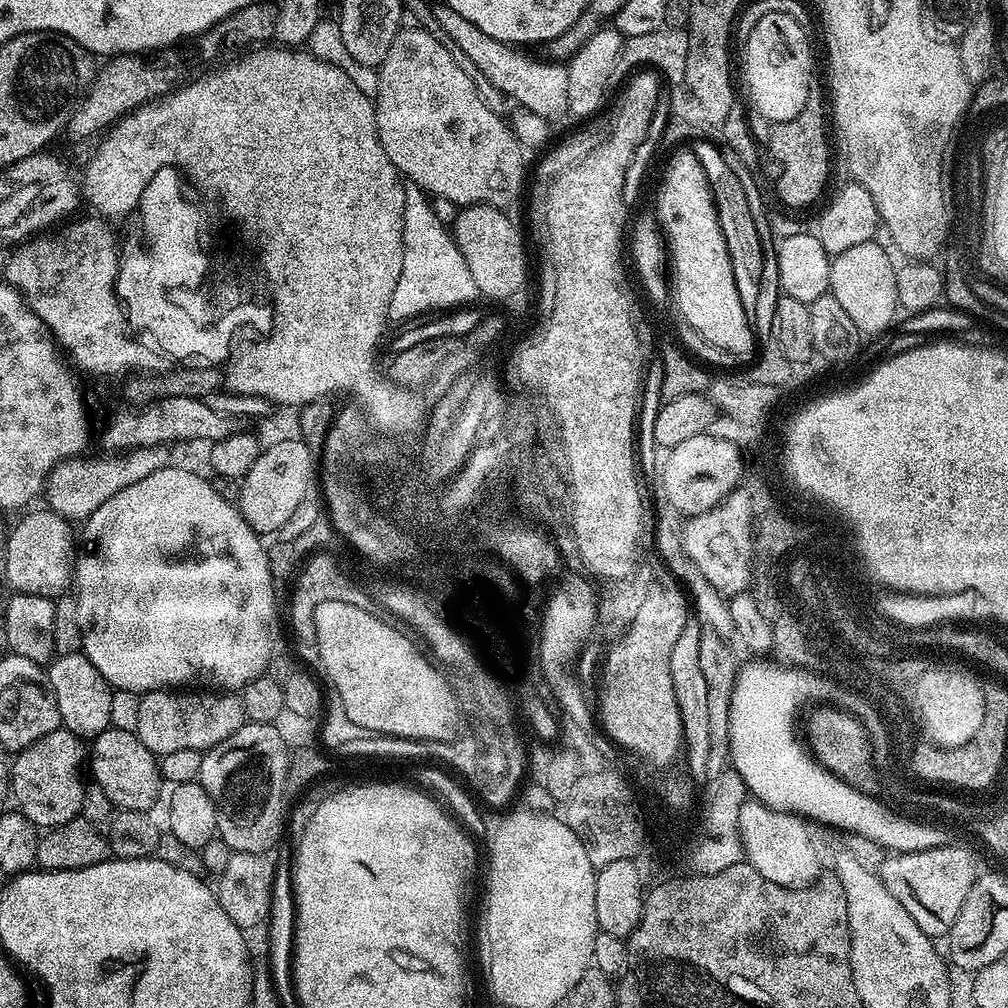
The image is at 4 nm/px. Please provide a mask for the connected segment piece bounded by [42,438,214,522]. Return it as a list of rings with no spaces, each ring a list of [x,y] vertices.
[[[192,438],[171,445],[155,444],[152,447],[129,448],[121,451],[116,456],[88,456],[89,454],[81,454],[79,456],[69,456],[67,460],[62,460],[55,464],[52,473],[42,491],[43,499],[48,499],[47,507],[51,511],[56,512],[59,516],[64,517],[69,522],[87,521],[88,517],[94,514],[94,510],[98,510],[98,506],[102,506],[102,502],[106,502],[106,498],[114,498],[114,494],[118,494],[118,490],[126,490],[126,486],[134,486],[134,482],[142,482],[142,478],[152,474],[155,470],[164,468],[180,469],[196,473],[198,477],[209,479],[213,474],[213,466],[211,465],[211,451],[214,442],[206,438]]]

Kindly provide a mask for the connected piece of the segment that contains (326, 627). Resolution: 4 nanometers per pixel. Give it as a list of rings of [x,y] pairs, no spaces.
[[[342,601],[324,602],[318,606],[315,622],[315,640],[320,643],[320,652],[324,652],[324,664],[328,664],[328,672],[332,672],[332,680],[336,680],[336,684],[340,684],[340,692],[344,692],[344,704],[348,704],[348,716],[352,716],[352,720],[360,720],[360,724],[368,724],[368,728],[388,728],[388,732],[402,732],[408,738],[438,738],[448,729],[450,722],[458,718],[456,711],[450,707],[448,691],[442,690],[442,677],[437,675],[433,661],[427,655],[416,656],[416,652],[412,652],[411,635],[403,636],[400,632],[388,632],[387,626],[380,624],[378,617],[364,616],[360,606],[350,606]]]

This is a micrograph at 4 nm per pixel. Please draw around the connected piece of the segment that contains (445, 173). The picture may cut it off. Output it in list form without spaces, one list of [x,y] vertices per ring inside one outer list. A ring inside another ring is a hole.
[[[424,26],[412,27],[416,28],[401,27],[378,69],[380,81],[374,97],[376,129],[382,150],[386,150],[386,158],[390,158],[409,185],[422,189],[437,201],[449,200],[455,206],[492,204],[495,208],[507,209],[508,204],[519,198],[520,187],[526,184],[526,161],[518,138],[512,133],[511,123],[505,117],[503,120],[480,97],[472,81],[473,73],[457,59],[453,49],[435,31],[427,32]]]

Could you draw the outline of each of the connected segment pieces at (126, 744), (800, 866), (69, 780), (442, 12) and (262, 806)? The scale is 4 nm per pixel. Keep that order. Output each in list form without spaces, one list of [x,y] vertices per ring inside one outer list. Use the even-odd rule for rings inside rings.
[[[111,726],[106,731],[99,732],[90,744],[90,772],[91,768],[91,779],[102,786],[106,798],[110,798],[117,809],[148,812],[160,796],[160,761],[156,754],[142,744],[135,732]]]
[[[755,798],[745,799],[737,819],[737,832],[745,861],[776,885],[807,887],[817,879],[818,856],[812,844],[811,831],[805,825],[807,823],[797,815],[774,811]]]
[[[60,727],[26,746],[21,752],[15,753],[10,764],[10,796],[15,807],[24,815],[37,829],[47,830],[57,828],[60,824],[65,824],[80,816],[80,807],[86,787],[86,780],[80,777],[80,771],[86,768],[86,744],[81,737],[76,736],[66,727]]]
[[[442,2],[433,3],[430,12],[434,20],[436,16],[437,26],[435,25],[435,27],[445,37],[452,36],[453,41],[451,40],[451,43],[454,45],[455,51],[477,73],[480,71],[498,91],[505,92],[510,99],[516,100],[512,102],[544,117],[548,122],[554,121],[555,116],[561,115],[563,117],[567,113],[568,69],[563,63],[547,62],[548,64],[546,64],[526,56],[519,56],[516,53],[519,51],[516,51],[513,45],[503,44],[500,40],[490,38],[490,34],[482,34],[482,30],[478,30],[478,26],[474,26],[474,22],[466,22],[466,18],[462,18],[462,14],[450,10],[450,6],[446,6]]]
[[[245,722],[244,725],[234,734],[231,734],[225,741],[218,742],[213,748],[204,752],[202,758],[202,770],[200,771],[199,784],[204,787],[206,794],[210,794],[210,798],[214,802],[214,810],[216,811],[216,830],[219,839],[226,842],[226,846],[231,848],[233,852],[262,852],[265,854],[271,853],[276,845],[281,843],[283,825],[280,823],[280,783],[286,773],[286,768],[289,760],[290,748],[284,745],[284,740],[280,737],[280,732],[275,723],[270,724],[254,724]]]

